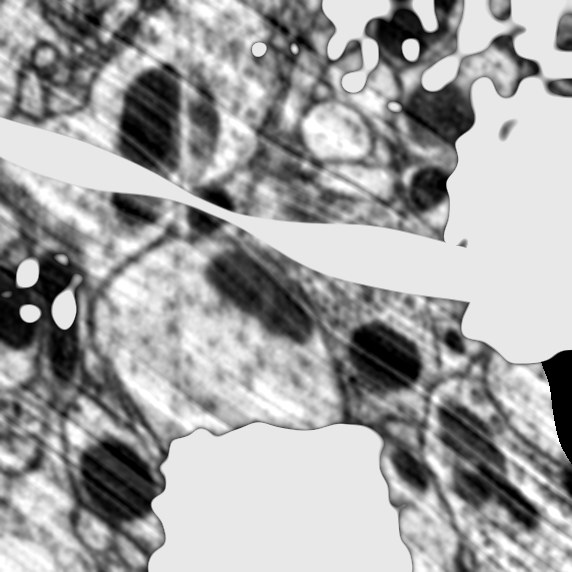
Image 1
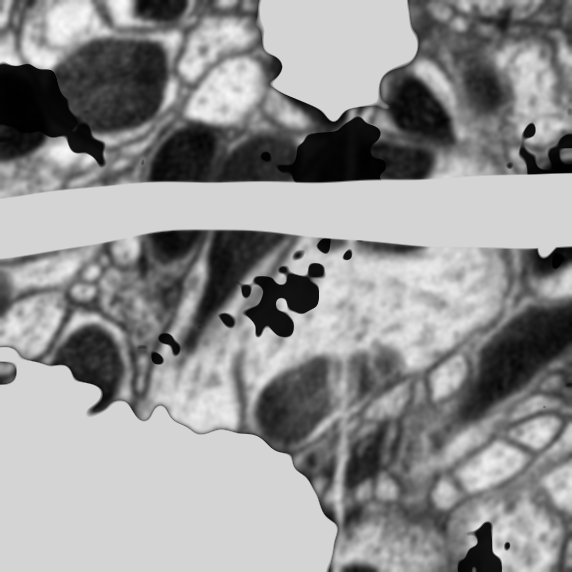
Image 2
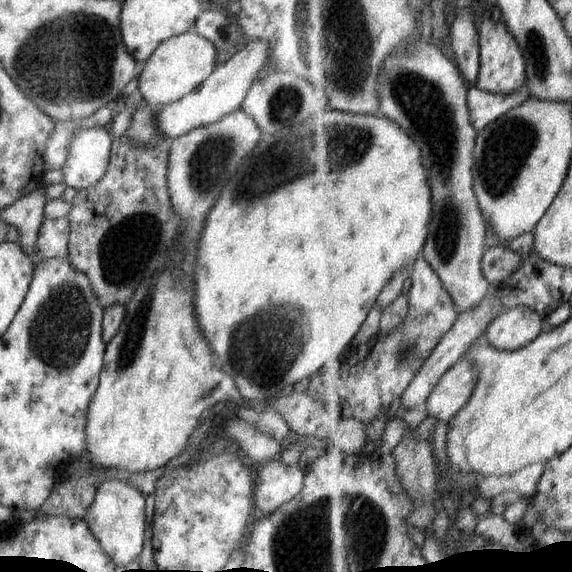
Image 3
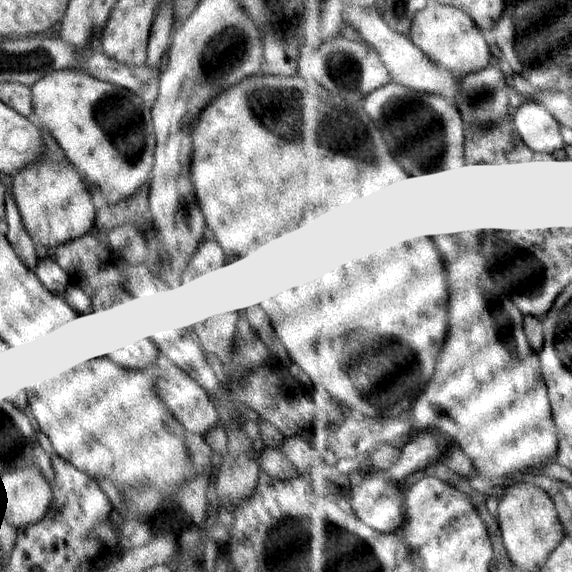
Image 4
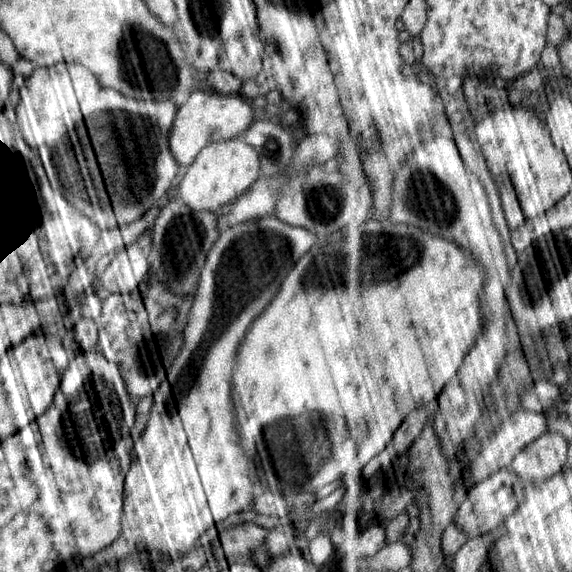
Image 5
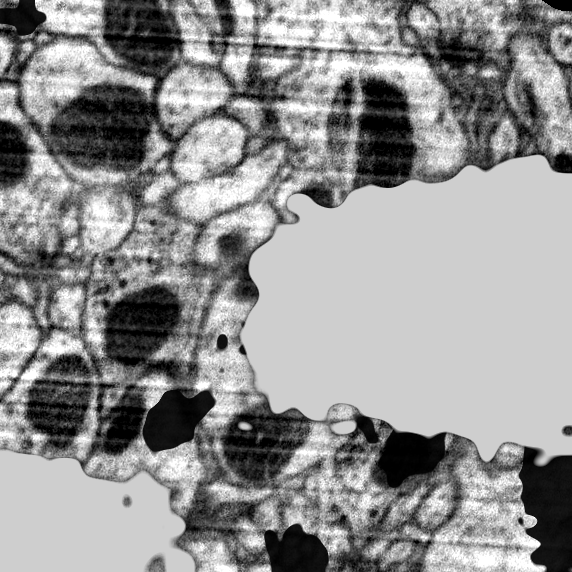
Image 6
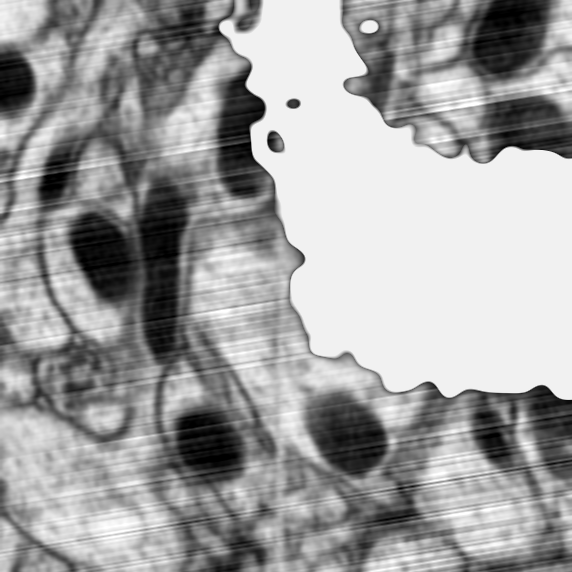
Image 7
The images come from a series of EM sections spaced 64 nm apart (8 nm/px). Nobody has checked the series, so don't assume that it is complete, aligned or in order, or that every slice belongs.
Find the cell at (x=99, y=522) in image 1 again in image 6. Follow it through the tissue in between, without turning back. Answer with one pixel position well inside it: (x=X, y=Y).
(x=438, y=507)

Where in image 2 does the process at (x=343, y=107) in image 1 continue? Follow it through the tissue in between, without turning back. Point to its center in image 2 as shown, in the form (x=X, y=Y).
(x=225, y=96)

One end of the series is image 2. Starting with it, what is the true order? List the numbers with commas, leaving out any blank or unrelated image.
2, 5, 4, 3, 6, 7, 1

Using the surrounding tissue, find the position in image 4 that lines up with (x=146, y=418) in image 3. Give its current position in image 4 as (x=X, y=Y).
(x=503, y=432)

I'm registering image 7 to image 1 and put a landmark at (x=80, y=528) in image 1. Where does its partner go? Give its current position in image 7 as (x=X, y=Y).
(x=171, y=493)

